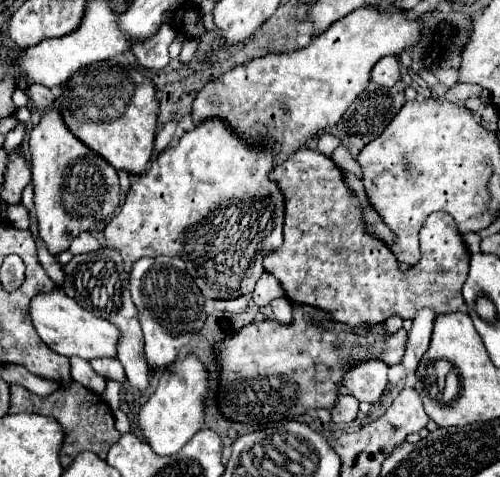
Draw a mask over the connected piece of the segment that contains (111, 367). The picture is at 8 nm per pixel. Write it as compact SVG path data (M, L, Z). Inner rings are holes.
M93 359L91 367L105 379L113 379L119 383L125 383L125 373L123 365L117 359Z

